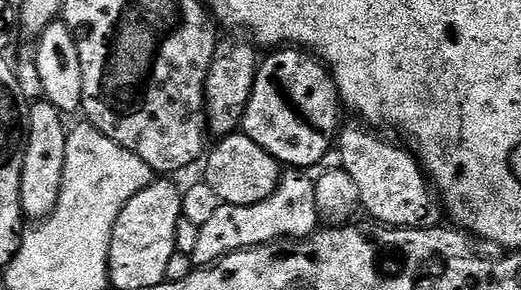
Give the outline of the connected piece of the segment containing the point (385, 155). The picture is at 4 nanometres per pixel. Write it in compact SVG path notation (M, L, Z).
M345 125L339 131L338 149L343 169L350 174L355 186L358 187L363 213L366 212L370 217L376 218L372 220L377 223L398 226L405 230L427 230L441 225L441 203L416 155L403 145L395 146L394 143L379 138L376 135L379 133L363 125L355 125Z

